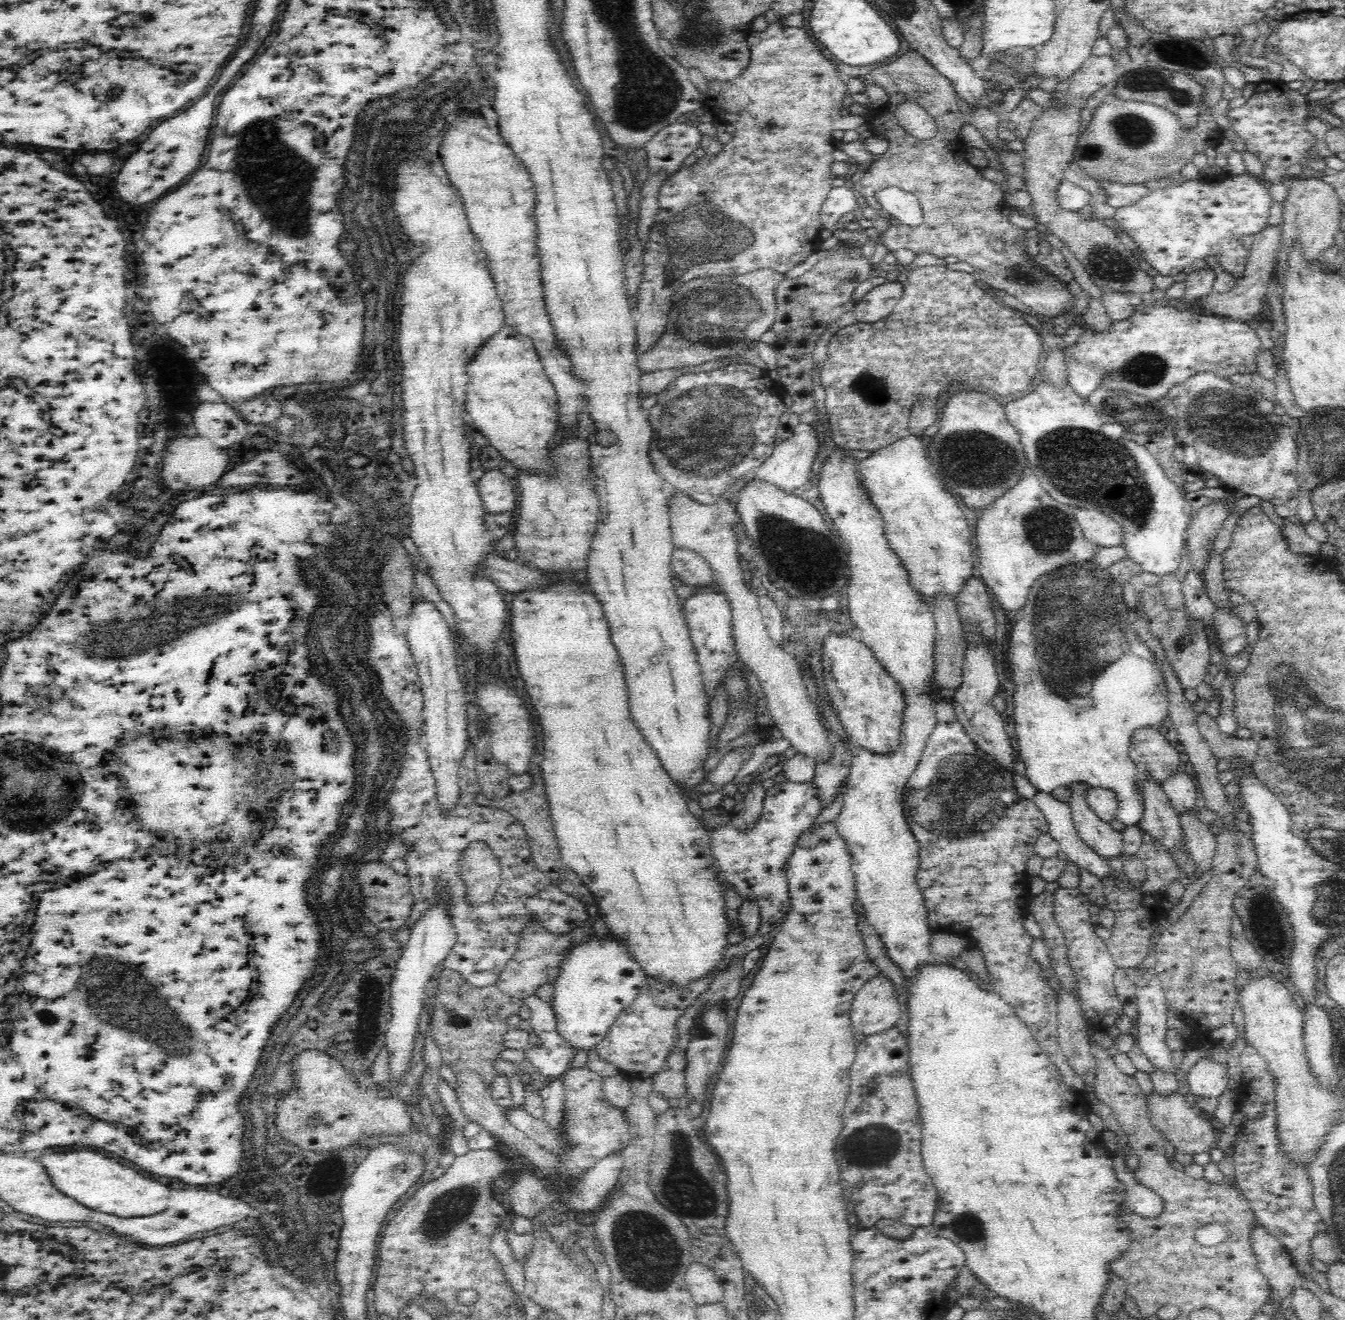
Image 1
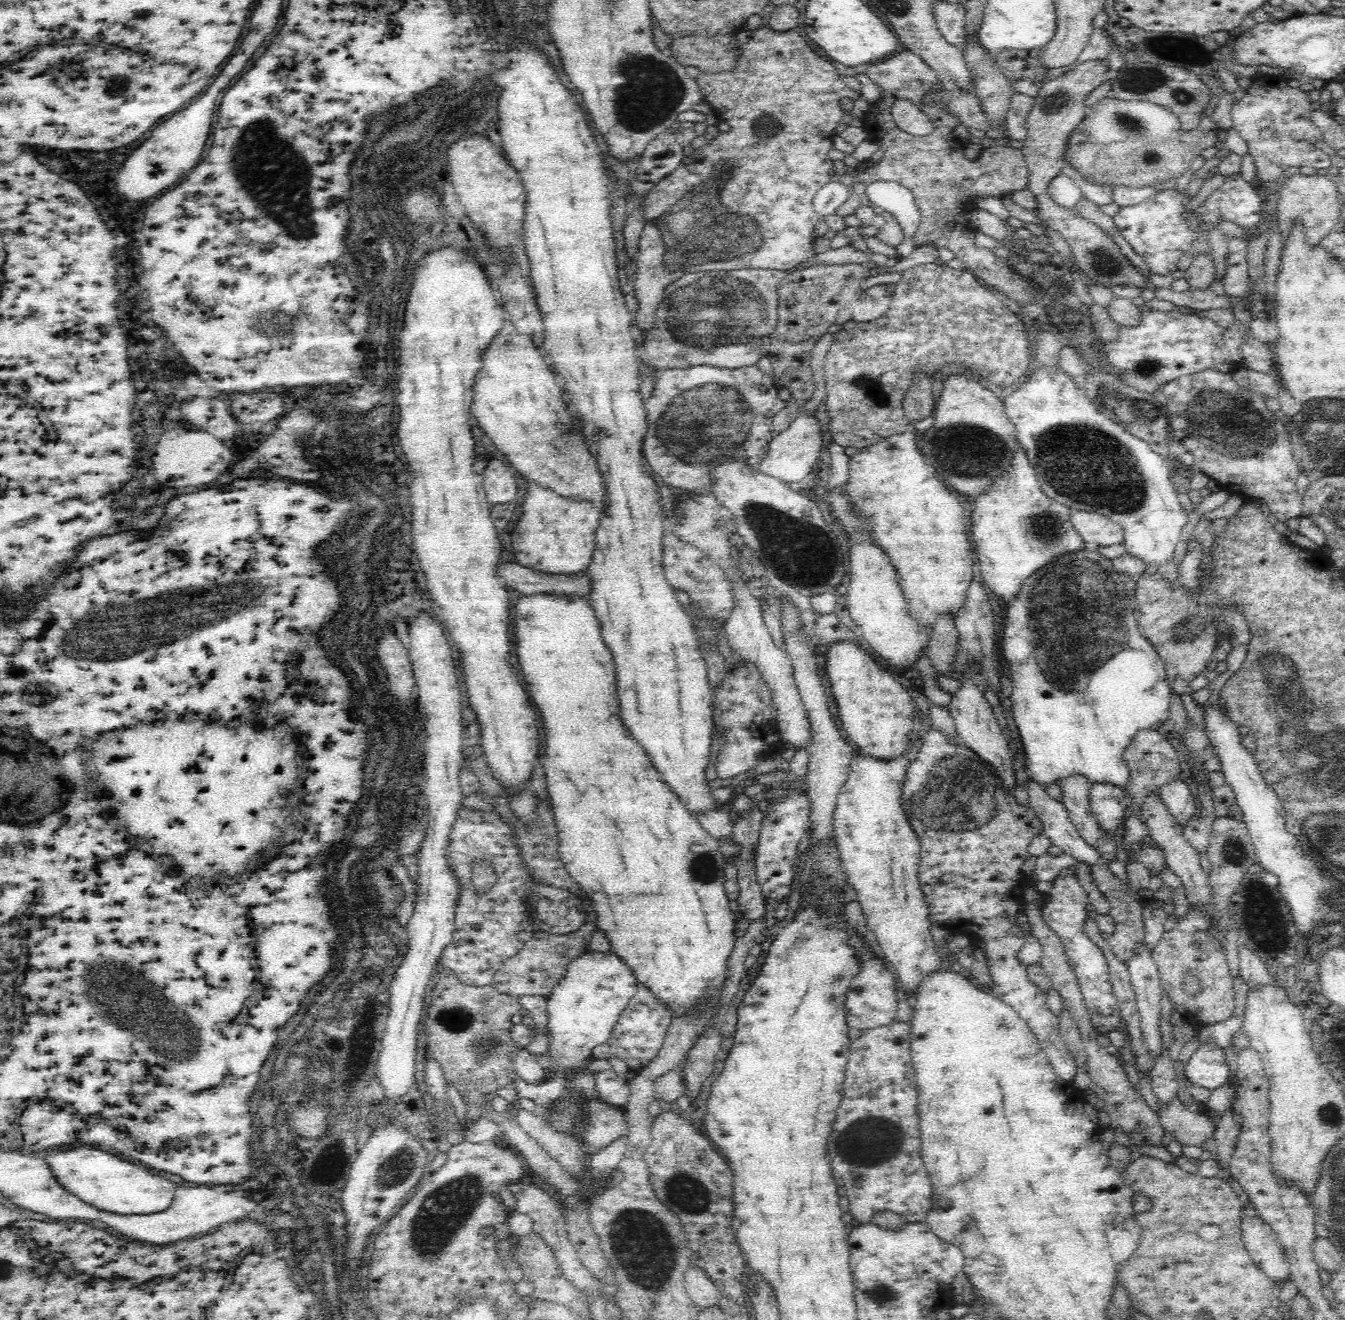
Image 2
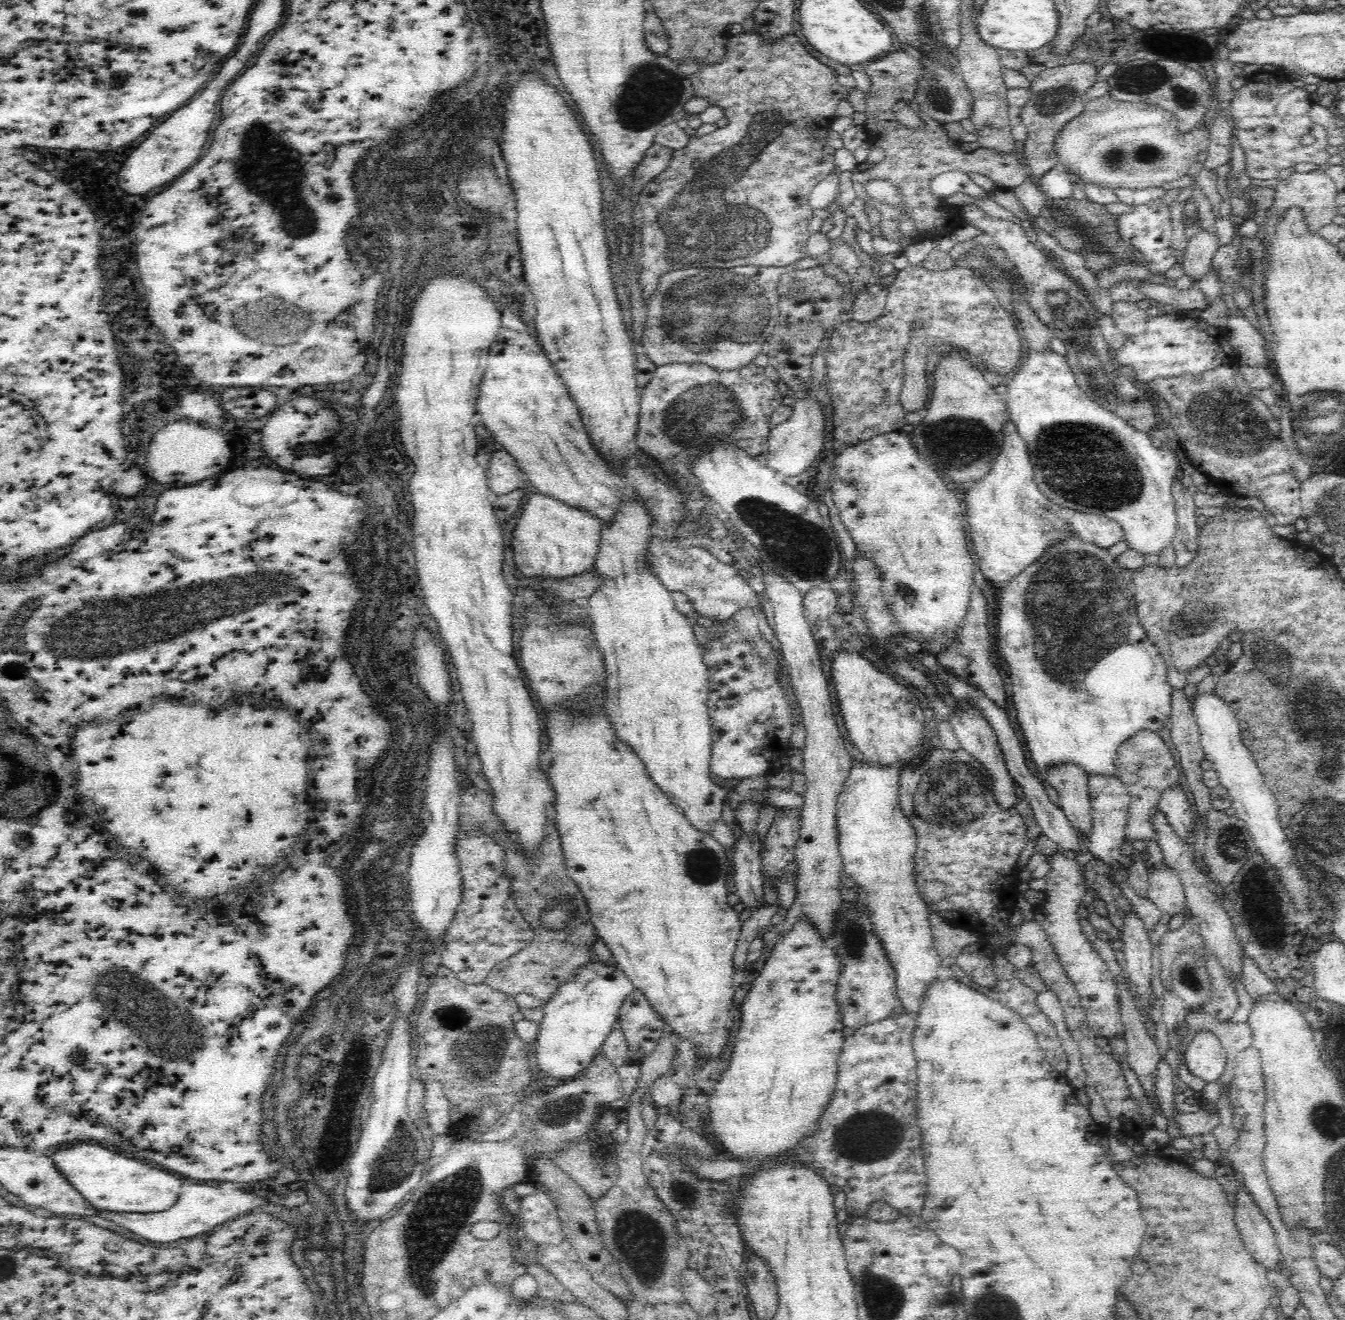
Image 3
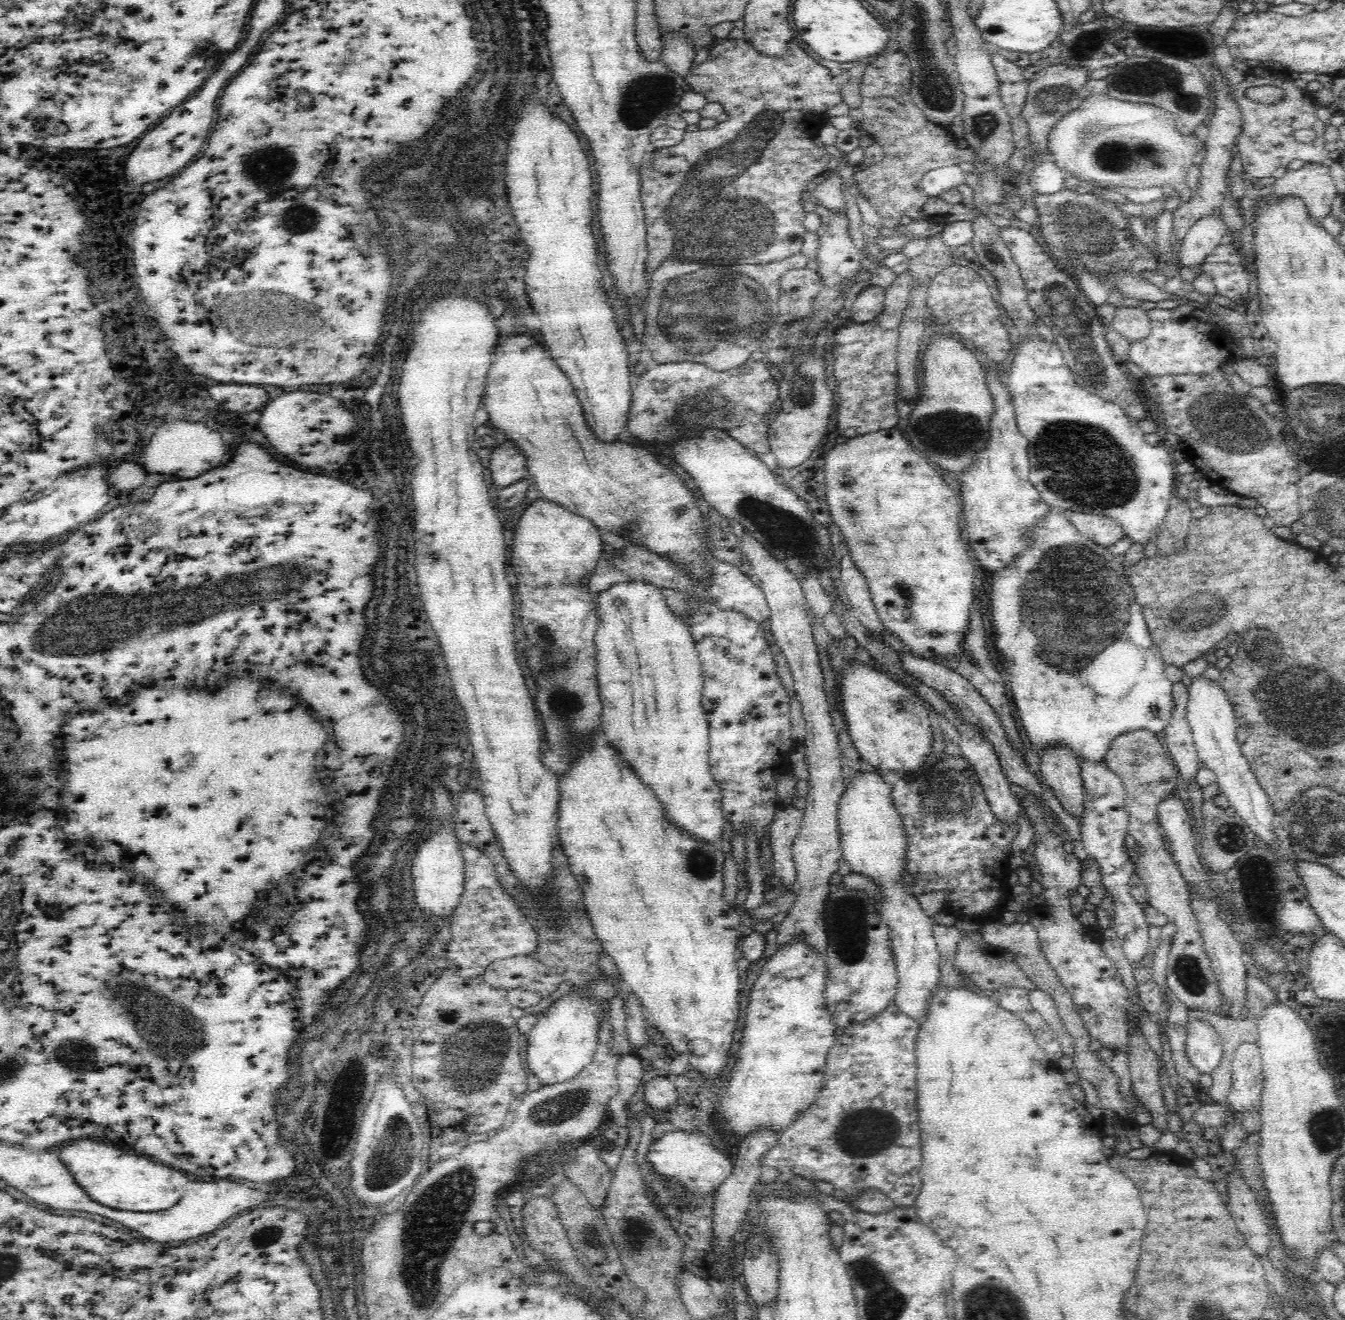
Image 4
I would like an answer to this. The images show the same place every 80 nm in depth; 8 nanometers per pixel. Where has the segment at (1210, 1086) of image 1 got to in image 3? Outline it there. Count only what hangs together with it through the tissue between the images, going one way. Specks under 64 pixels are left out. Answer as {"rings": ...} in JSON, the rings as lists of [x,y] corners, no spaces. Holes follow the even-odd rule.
{"rings":[[[1200,1031],[1184,1055],[1186,1069],[1206,1084],[1219,1082],[1227,1063],[1227,1052],[1220,1039],[1209,1031]]]}

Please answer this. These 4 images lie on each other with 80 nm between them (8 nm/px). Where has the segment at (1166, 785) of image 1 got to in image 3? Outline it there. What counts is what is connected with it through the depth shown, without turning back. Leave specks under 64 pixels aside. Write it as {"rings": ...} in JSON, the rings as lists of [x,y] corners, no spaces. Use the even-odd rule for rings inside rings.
{"rings":[[[1178,784],[1166,788],[1160,794],[1157,808],[1167,816],[1177,836],[1189,842],[1188,836],[1196,823],[1196,814],[1182,786]]]}

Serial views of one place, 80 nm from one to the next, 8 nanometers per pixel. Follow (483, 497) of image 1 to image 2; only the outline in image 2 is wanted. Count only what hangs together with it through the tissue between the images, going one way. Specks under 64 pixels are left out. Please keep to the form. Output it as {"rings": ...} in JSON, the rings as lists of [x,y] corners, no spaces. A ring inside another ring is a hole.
{"rings":[[[495,456],[482,474],[482,488],[490,507],[504,506],[519,500],[521,493],[520,475],[507,466],[506,458]]]}

